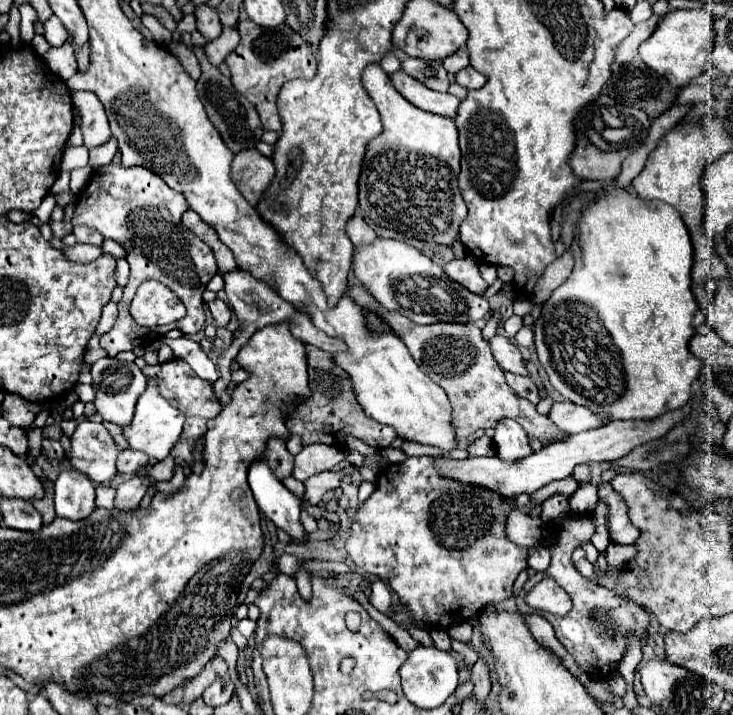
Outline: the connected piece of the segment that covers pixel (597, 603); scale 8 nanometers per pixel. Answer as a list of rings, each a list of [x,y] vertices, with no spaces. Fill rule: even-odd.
[[[568,514],[568,516],[564,516],[564,520],[560,522],[560,528],[558,528],[554,540],[548,544],[548,550],[552,554],[550,568],[544,574],[536,574],[536,576],[526,580],[522,592],[516,598],[516,604],[518,604],[518,612],[522,612],[522,614],[540,614],[540,616],[544,616],[552,624],[552,628],[556,632],[556,638],[574,656],[578,668],[584,674],[588,674],[592,678],[598,678],[598,680],[606,680],[610,676],[610,672],[618,668],[620,658],[622,658],[622,654],[626,650],[626,632],[634,630],[642,640],[646,638],[648,614],[638,604],[620,600],[614,592],[598,586],[596,582],[592,582],[588,578],[584,578],[576,570],[576,566],[572,562],[572,552],[576,548],[584,546],[586,542],[590,542],[594,532],[596,532],[594,516],[590,516],[590,514]],[[544,576],[554,578],[568,592],[568,596],[572,598],[574,606],[572,606],[572,610],[566,616],[556,616],[556,614],[550,614],[550,612],[544,612],[544,610],[530,608],[526,604],[526,600],[524,600],[526,594]]]

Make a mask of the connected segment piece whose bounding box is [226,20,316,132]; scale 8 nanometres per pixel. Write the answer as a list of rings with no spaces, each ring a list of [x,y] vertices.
[[[252,20],[238,22],[238,32],[242,36],[238,48],[226,56],[226,64],[232,74],[234,88],[246,96],[258,110],[264,130],[282,130],[282,122],[276,110],[276,96],[284,82],[294,78],[314,78],[316,56],[312,46],[288,24],[276,28],[262,28]]]

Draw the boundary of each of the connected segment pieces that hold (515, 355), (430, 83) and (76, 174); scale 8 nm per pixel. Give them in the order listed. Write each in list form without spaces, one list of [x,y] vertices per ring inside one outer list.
[[[494,336],[490,340],[490,348],[494,354],[494,360],[500,364],[502,370],[508,370],[512,374],[522,374],[522,376],[530,376],[526,362],[520,358],[520,350],[518,346],[514,346],[508,338],[504,336]]]
[[[404,58],[402,60],[402,70],[426,84],[432,90],[438,92],[448,92],[448,74],[442,68],[442,62],[432,62],[432,60],[418,60],[418,58]]]
[[[90,166],[70,170],[70,176],[72,176],[72,180],[70,180],[70,190],[72,190],[74,194],[78,194],[78,192],[86,186],[86,182],[88,182],[88,178],[90,178],[90,172],[92,172]]]

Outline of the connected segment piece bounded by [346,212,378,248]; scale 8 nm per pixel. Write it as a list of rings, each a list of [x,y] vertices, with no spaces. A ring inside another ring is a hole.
[[[360,212],[348,222],[346,232],[348,232],[348,236],[350,236],[350,240],[352,240],[352,244],[354,244],[356,248],[360,248],[360,246],[364,246],[364,244],[372,244],[372,242],[378,238],[376,232],[364,222],[364,218],[362,218]]]

